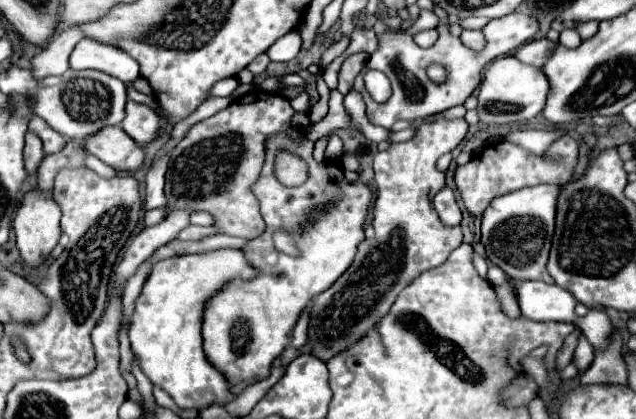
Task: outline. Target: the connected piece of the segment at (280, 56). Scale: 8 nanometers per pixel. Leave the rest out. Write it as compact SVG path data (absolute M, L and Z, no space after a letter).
M291 31L285 37L277 39L267 49L267 55L269 55L271 61L285 61L287 63L287 61L291 61L299 53L299 49L301 49L301 37L299 37L299 33Z

